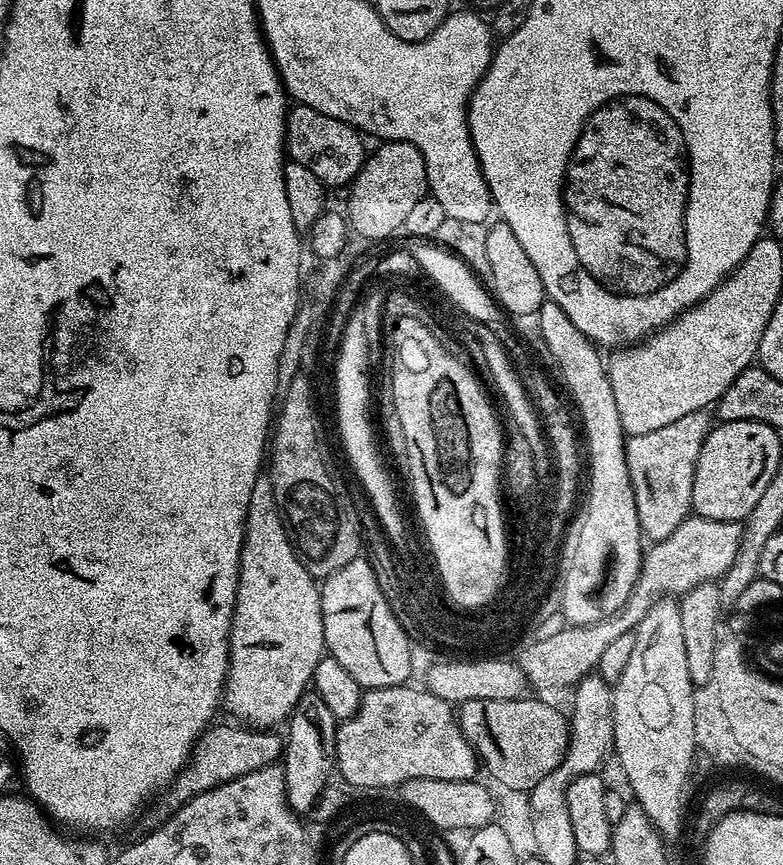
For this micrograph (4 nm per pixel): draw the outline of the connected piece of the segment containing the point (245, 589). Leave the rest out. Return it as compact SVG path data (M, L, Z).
M261 474L254 482L254 490L250 490L250 506L246 510L246 526L244 527L244 545L240 555L240 581L236 591L236 605L234 606L234 615L232 616L232 629L228 635L228 676L224 679L224 694L222 704L225 709L229 708L237 721L243 722L248 726L255 726L260 730L271 729L279 722L287 721L291 716L293 708L300 700L300 695L309 687L312 674L318 662L326 654L324 646L324 627L322 626L322 606L320 605L320 584L317 577L310 575L306 566L298 555L294 547L294 541L289 533L288 525L284 523L283 516L280 515L280 507L274 498L274 486L272 480L267 474Z

